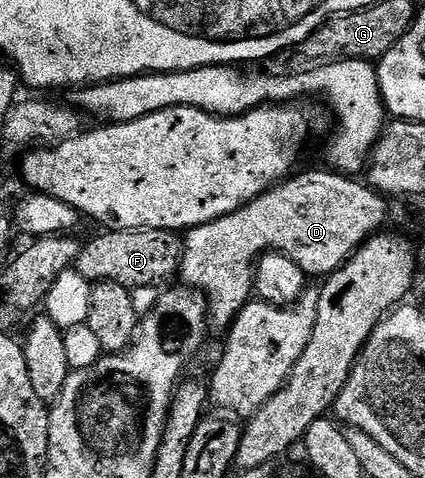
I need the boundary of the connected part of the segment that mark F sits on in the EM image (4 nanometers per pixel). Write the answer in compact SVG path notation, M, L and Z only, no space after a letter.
M112 230L102 232L99 238L82 242L82 250L74 261L73 269L77 270L84 280L91 284L115 282L134 290L137 286L148 287L161 285L162 281L174 275L181 267L181 237L171 230Z

